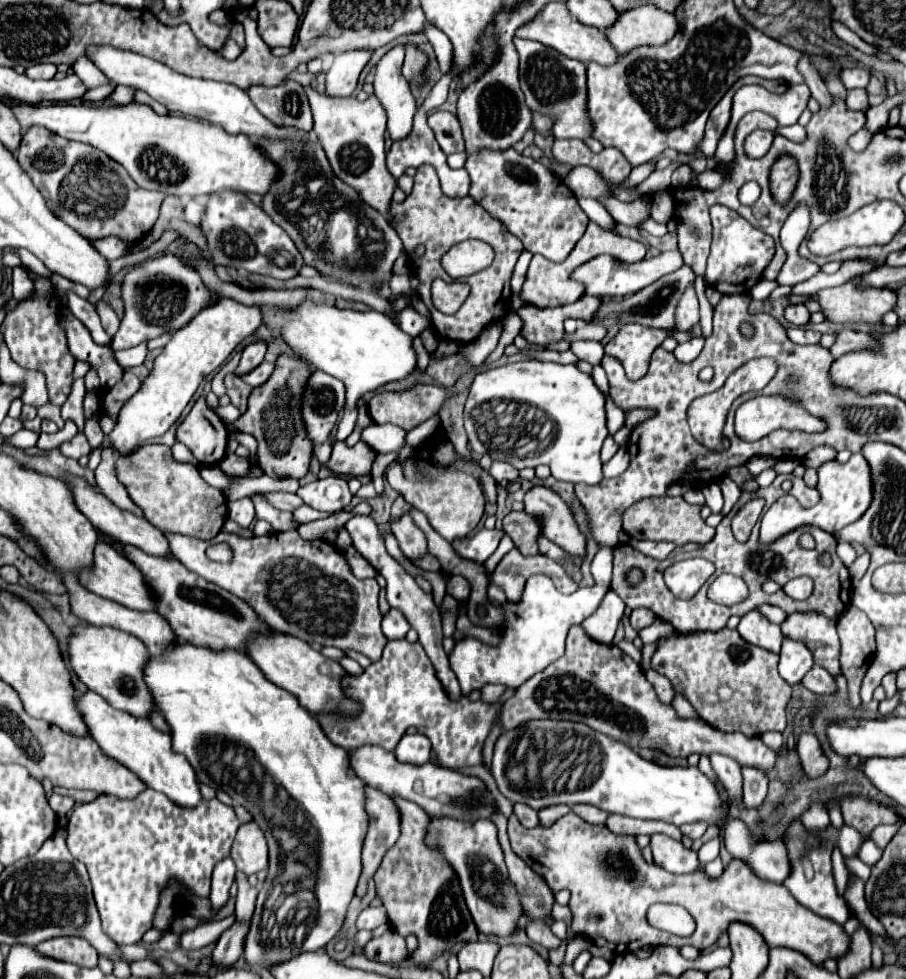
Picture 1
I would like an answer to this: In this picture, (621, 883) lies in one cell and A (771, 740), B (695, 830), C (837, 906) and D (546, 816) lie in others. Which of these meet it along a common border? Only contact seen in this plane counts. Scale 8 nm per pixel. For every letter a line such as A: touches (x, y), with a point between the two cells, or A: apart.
A: apart
B: apart
C: touches (808, 908)
D: touches (555, 821)

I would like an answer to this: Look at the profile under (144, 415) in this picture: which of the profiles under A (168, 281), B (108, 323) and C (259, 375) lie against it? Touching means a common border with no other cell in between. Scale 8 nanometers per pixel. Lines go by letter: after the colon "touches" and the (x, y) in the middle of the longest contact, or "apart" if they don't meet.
A: touches (198, 314)
B: apart
C: apart

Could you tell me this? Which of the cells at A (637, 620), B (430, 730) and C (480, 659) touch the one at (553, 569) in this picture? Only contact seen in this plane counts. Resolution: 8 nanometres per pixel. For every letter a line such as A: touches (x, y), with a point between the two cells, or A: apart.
A: apart
B: apart
C: touches (553, 584)

